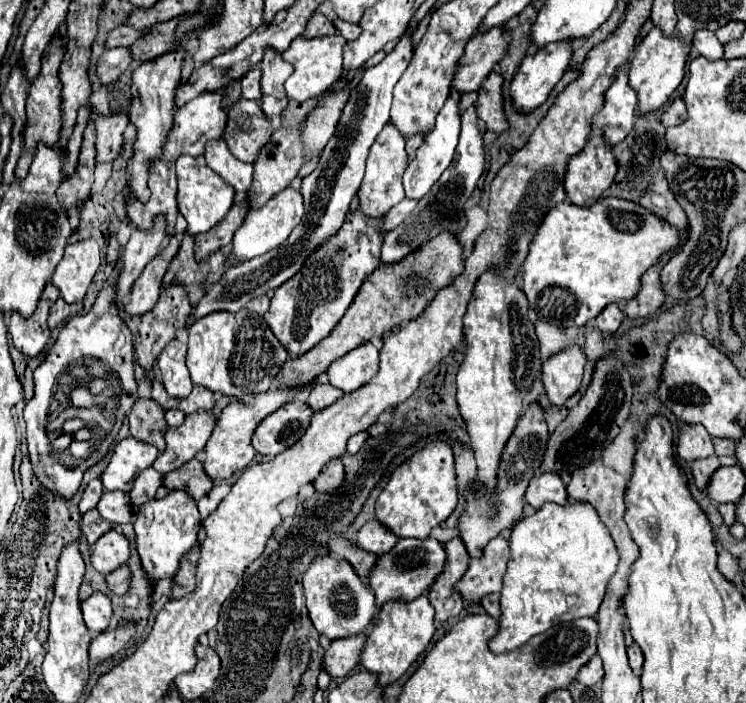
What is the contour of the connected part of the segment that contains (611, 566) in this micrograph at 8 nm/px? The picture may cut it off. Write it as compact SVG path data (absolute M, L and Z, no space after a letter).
M548 502L534 516L522 518L510 536L510 560L504 574L504 586L500 592L500 618L498 632L490 638L490 650L494 654L510 652L526 644L532 636L546 632L554 624L576 620L584 616L596 616L600 602L606 592L606 584L616 572L618 552L614 540L608 534L608 528L600 522L596 510L590 504L570 502L568 506L558 506Z

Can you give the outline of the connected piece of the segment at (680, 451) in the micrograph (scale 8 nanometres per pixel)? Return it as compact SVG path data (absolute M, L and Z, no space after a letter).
M680 424L676 454L682 460L698 460L714 454L712 438L700 424Z

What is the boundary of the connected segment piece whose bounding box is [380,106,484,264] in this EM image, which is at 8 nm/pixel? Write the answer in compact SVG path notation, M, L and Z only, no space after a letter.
M470 106L462 114L460 142L458 142L456 156L454 156L450 168L440 176L440 180L432 186L432 190L424 198L418 200L416 210L412 210L412 214L396 230L390 230L384 234L380 262L396 264L396 262L404 260L408 254L412 254L412 250L418 250L420 246L424 246L424 242L428 242L428 238L434 238L444 230L452 230L452 222L458 218L458 212L464 208L464 204L466 204L468 196L472 194L482 172L484 172L484 144L482 144L480 132L478 132L476 108Z

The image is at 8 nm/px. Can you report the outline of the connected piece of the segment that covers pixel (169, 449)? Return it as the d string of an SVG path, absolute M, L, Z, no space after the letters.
M200 410L196 414L188 414L182 426L168 428L166 450L156 458L154 470L158 470L160 474L166 474L176 470L184 462L192 460L196 452L200 452L208 442L214 426L216 426L214 414Z

